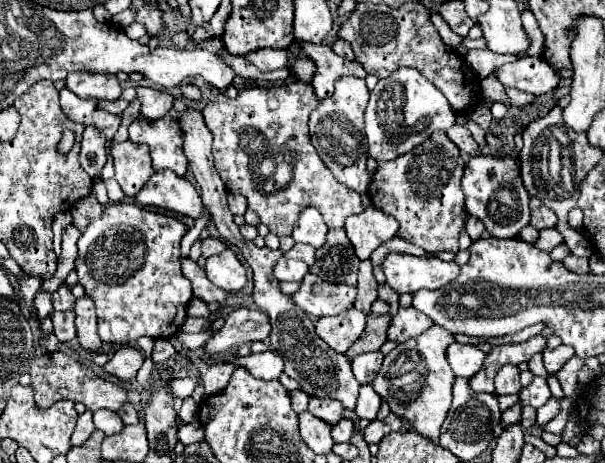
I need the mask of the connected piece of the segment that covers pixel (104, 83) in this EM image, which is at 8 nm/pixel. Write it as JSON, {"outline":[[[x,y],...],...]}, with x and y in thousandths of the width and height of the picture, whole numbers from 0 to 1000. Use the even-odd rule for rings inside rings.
{"outline":[[[124,153],[124,158],[111,162],[107,188],[134,214],[157,210],[157,214],[190,218],[200,210],[200,184],[197,184],[193,166],[177,166],[177,162]]]}

